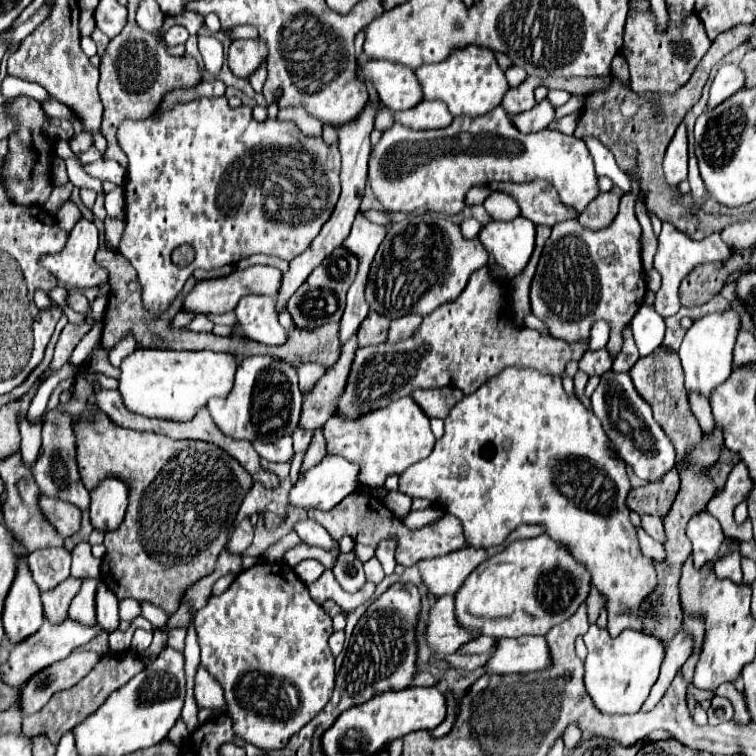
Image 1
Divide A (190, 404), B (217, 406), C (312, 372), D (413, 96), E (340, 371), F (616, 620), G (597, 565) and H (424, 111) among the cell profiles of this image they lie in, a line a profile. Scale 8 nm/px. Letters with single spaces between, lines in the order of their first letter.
A
B
C
D
E
F G
H

